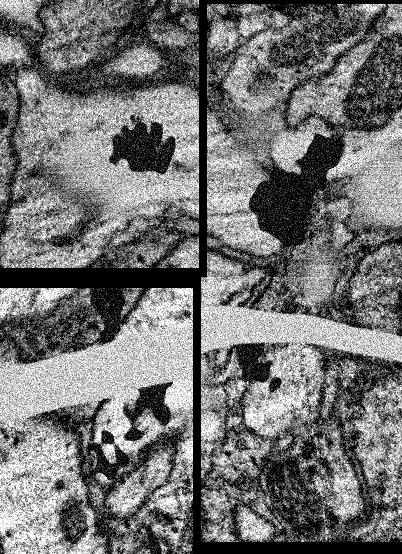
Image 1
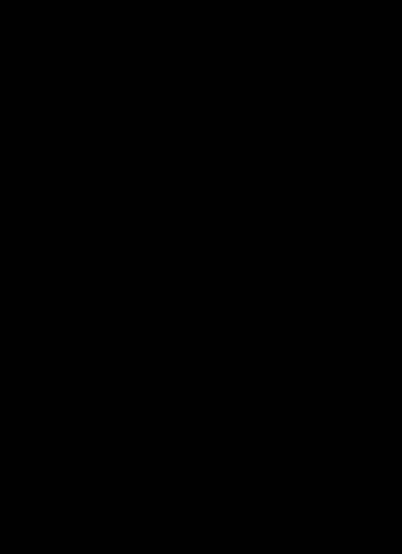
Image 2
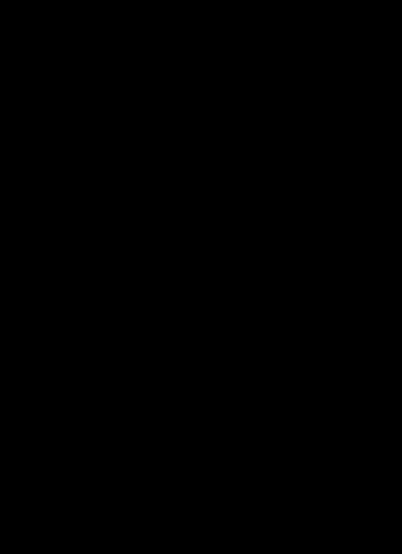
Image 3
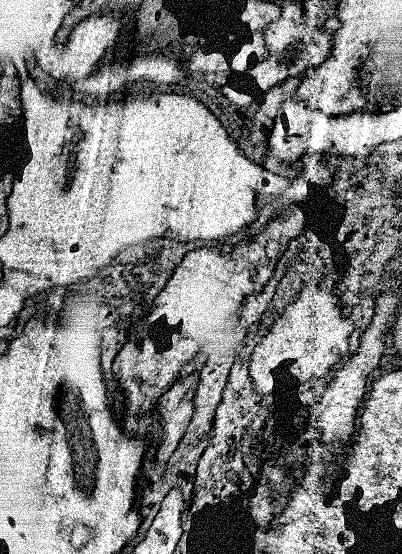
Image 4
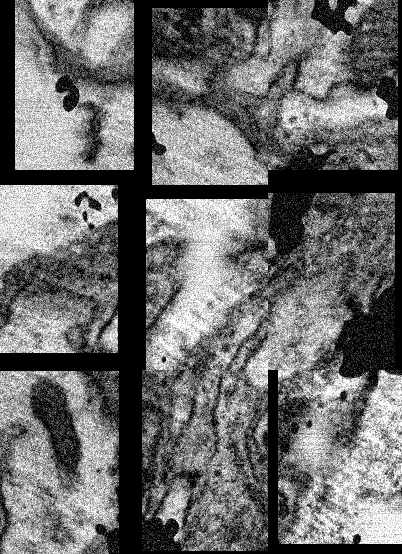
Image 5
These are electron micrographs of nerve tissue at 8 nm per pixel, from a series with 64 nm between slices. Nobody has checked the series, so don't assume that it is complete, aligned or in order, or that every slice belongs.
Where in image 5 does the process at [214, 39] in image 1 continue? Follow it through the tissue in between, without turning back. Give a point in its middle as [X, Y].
[242, 25]

